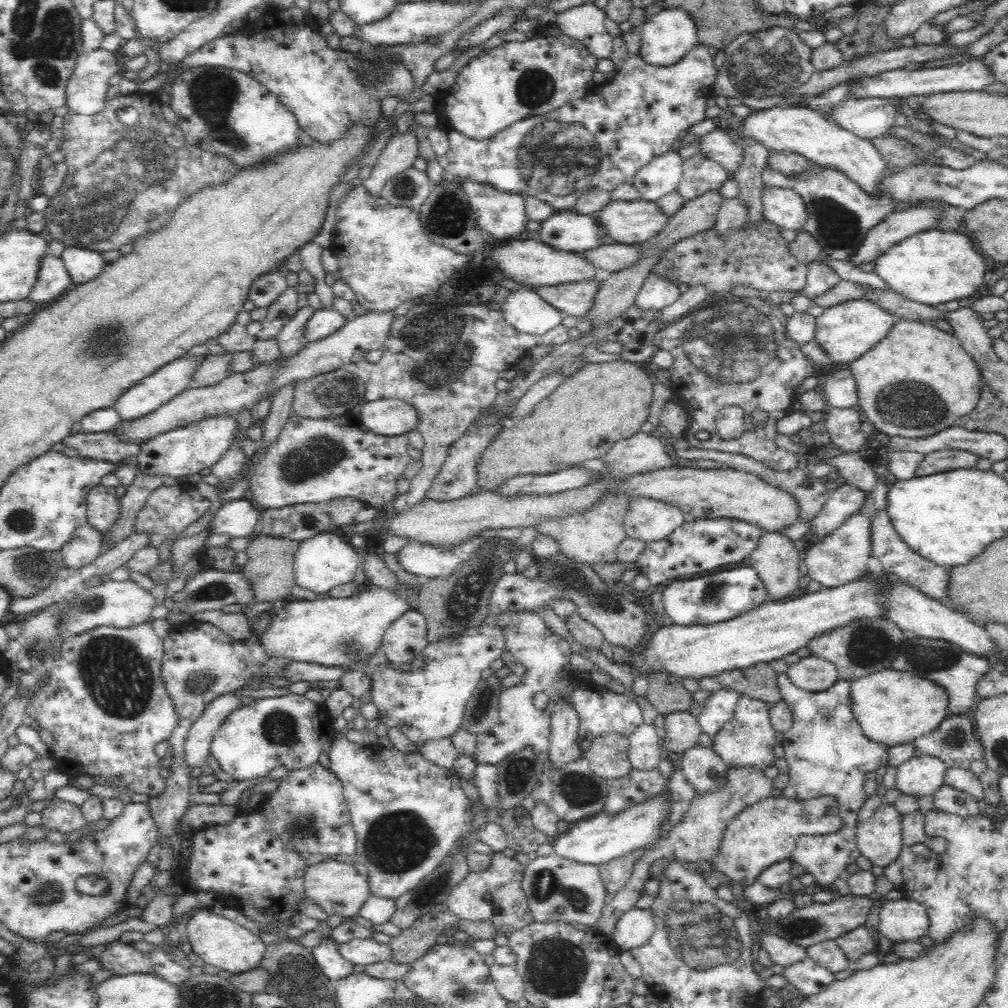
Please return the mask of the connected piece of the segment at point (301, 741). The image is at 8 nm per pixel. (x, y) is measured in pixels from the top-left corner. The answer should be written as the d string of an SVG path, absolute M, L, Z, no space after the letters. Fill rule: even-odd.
M286 694L278 698L262 698L247 706L234 710L213 734L210 744L210 758L220 764L221 770L230 774L231 780L245 783L258 776L266 776L273 768L306 768L318 763L322 754L322 744L329 734L334 718L330 716L324 702L313 703L304 695Z

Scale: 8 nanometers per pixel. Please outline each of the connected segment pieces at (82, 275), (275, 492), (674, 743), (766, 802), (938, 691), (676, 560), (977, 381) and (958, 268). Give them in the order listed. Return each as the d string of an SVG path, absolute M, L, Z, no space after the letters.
M66 247L61 259L74 285L85 284L97 278L107 266L102 254L88 248Z
M296 413L290 414L286 424L282 426L278 438L264 450L262 458L256 462L253 475L249 482L248 497L260 510L267 508L282 508L302 503L329 502L335 498L352 497L361 500L367 506L388 508L396 498L398 488L397 478L404 476L404 469L411 462L408 455L408 439L404 434L398 436L384 436L373 433L356 418L304 418Z
M672 712L665 718L666 735L663 744L670 750L674 758L699 744L702 730L697 718L690 712Z
M832 796L797 801L781 797L763 798L739 812L737 818L728 824L724 837L718 844L716 856L709 863L715 866L715 871L726 874L730 880L735 880L742 887L752 884L759 874L775 862L789 858L796 848L796 839L802 835L828 835L839 831L842 825L839 816L839 806Z
M892 667L867 674L850 683L852 713L860 724L864 737L886 747L913 742L936 730L948 714L948 693L923 677Z
M695 518L693 521L685 522L679 526L672 534L658 541L646 543L644 552L640 554L640 558L636 560L639 564L638 574L642 572L651 582L652 585L662 584L662 582L670 582L670 580L684 580L684 578L692 578L694 574L710 573L720 566L726 564L736 564L742 562L744 558L748 558L752 551L756 548L760 537L764 531L746 521L733 518Z
M896 319L894 326L888 332L888 335L876 344L868 353L865 353L860 358L853 360L849 369L852 371L853 377L857 384L858 393L858 409L860 413L865 413L868 422L871 422L875 428L888 434L888 436L903 436L906 438L920 438L926 435L931 435L941 430L946 430L949 426L954 425L958 418L963 417L965 414L972 412L981 394L982 378L980 376L980 369L972 356L960 345L960 341L954 335L938 329L930 322L922 321L909 321L906 319Z
M939 229L918 232L876 258L874 273L886 282L888 289L907 299L930 306L941 306L974 294L989 275L985 259L970 236L961 231Z

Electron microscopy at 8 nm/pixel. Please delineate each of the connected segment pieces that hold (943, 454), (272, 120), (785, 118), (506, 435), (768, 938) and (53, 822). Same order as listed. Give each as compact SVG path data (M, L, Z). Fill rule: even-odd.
M944 449L929 452L915 470L915 476L924 476L956 468L972 468L976 466L979 456L966 450Z
M196 66L184 70L169 84L167 90L172 96L170 106L178 115L176 126L184 133L188 144L196 145L204 151L225 154L238 168L260 164L298 144L297 118L252 75L223 66Z
M784 101L772 108L755 109L746 116L739 128L740 138L753 138L768 150L795 152L822 167L834 167L872 197L881 197L878 186L885 170L885 162L876 147L868 140L844 130L836 122L828 120L823 113L806 105L790 106Z
M618 360L584 365L528 416L509 421L485 446L475 466L476 487L494 491L520 474L550 474L604 456L617 440L630 438L646 422L653 386L635 363Z
M777 934L760 935L760 946L765 948L774 965L784 968L804 961L807 957L806 947L798 946Z
M56 796L43 808L41 814L40 826L67 835L82 829L86 824L80 806L62 801Z

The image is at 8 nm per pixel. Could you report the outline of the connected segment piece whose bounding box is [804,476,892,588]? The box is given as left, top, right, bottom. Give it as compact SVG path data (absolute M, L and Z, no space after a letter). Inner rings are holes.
M876 476L876 480L876 487L872 493L866 495L863 505L842 522L836 530L808 548L804 559L808 568L808 575L812 580L820 582L822 587L836 588L836 586L842 586L842 584L856 580L866 570L868 559L872 554L870 551L870 544L872 544L870 522L872 522L876 510L884 510L887 507L886 493L888 493L888 488L892 486L882 476Z

